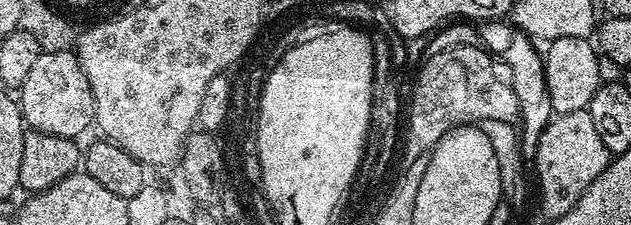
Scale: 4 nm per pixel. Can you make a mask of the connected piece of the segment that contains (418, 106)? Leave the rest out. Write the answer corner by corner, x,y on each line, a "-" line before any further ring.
479,44
431,52
434,55
434,80
432,68
418,68
415,71
416,83
412,86
412,103
406,111
406,118
412,121
408,154
420,154
424,146
433,149
435,146
432,142
438,145
457,126
481,124
484,121
502,121
514,127
521,125
519,101
512,87
512,79
502,73
498,62
496,67
495,60
483,48
484,46

